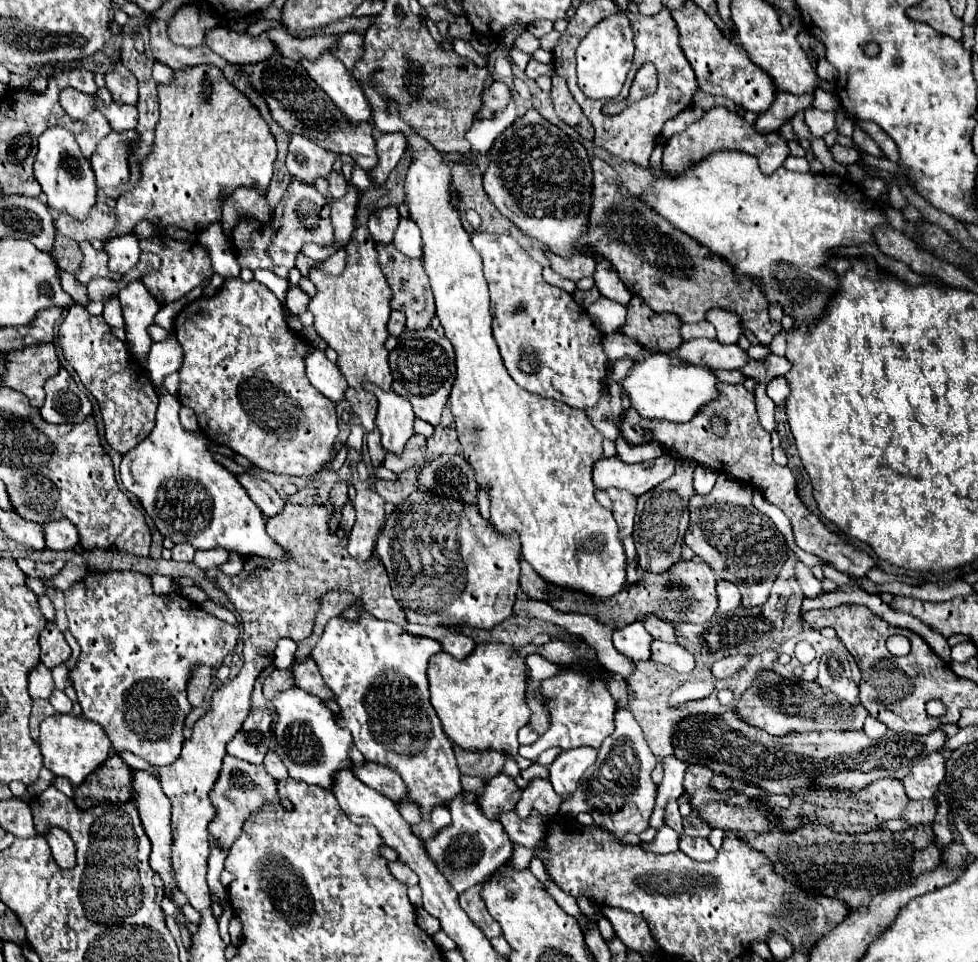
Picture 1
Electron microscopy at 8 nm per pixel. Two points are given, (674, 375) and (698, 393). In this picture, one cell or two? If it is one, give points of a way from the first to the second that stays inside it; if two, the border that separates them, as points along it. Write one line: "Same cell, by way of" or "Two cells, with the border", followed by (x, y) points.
Same cell, by way of (697, 391)

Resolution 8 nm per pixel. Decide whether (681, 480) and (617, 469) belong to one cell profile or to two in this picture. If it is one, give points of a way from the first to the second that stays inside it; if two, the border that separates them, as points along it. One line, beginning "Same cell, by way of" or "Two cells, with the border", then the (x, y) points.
Two cells, with the border (638, 497), (646, 494), (655, 486), (661, 484), (661, 482), (671, 478), (674, 474), (677, 458)

